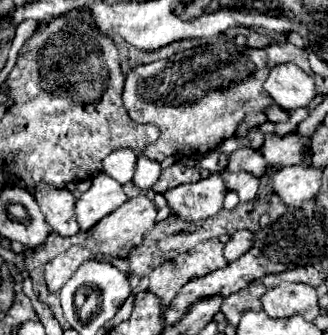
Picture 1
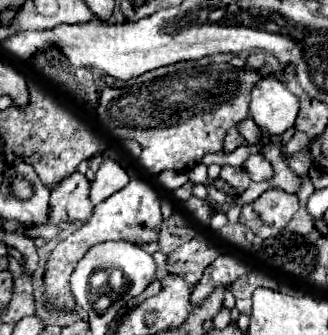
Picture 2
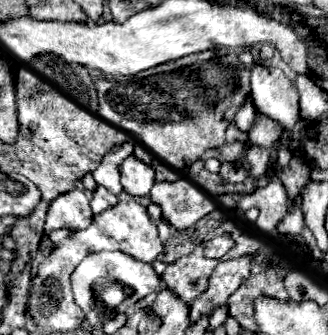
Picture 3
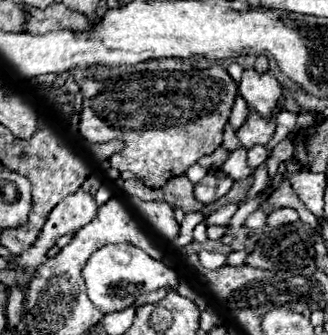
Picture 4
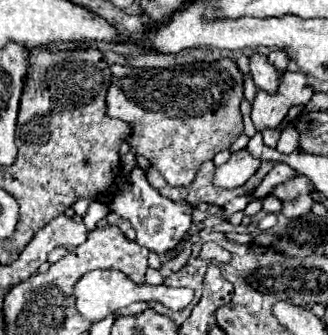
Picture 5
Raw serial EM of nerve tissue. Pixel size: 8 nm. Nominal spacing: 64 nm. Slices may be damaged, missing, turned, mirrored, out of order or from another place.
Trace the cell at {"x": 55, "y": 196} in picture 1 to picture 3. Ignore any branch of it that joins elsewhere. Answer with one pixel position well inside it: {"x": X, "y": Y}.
{"x": 72, "y": 211}

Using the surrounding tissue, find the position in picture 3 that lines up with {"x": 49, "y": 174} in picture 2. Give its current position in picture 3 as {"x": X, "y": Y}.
{"x": 45, "y": 181}

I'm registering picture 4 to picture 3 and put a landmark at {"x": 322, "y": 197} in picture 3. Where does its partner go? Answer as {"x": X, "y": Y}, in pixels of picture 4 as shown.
{"x": 321, "y": 186}

